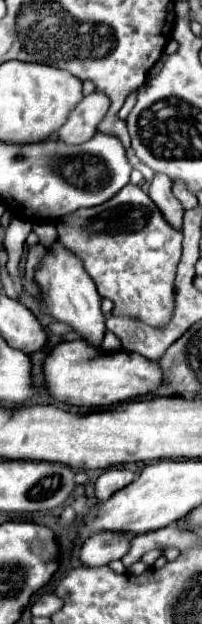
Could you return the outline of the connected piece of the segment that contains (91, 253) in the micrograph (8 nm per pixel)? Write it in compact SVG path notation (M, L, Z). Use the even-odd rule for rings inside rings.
M135 184L95 208L81 208L57 220L57 242L75 254L103 298L115 302L113 314L129 314L149 326L163 326L173 310L173 280L183 234L169 226L155 202Z

